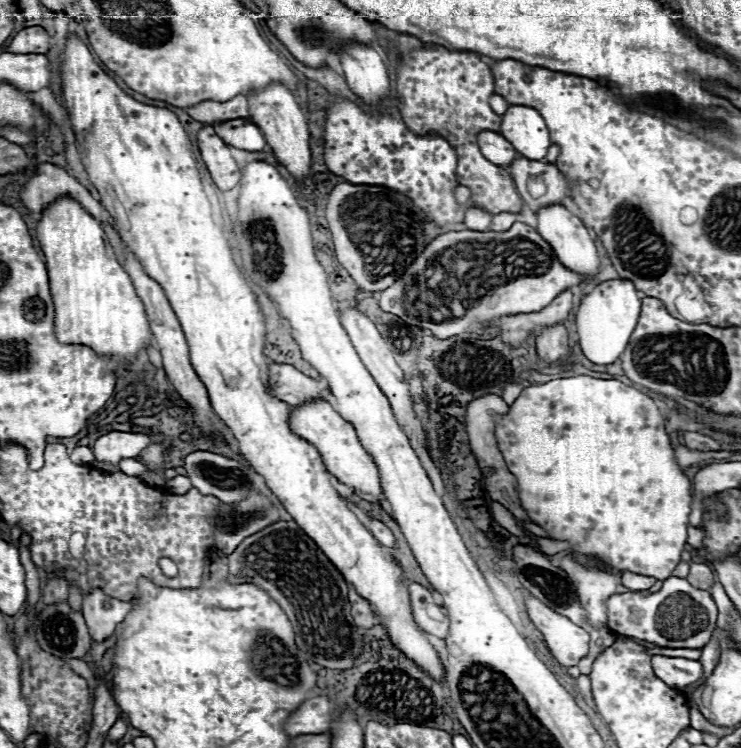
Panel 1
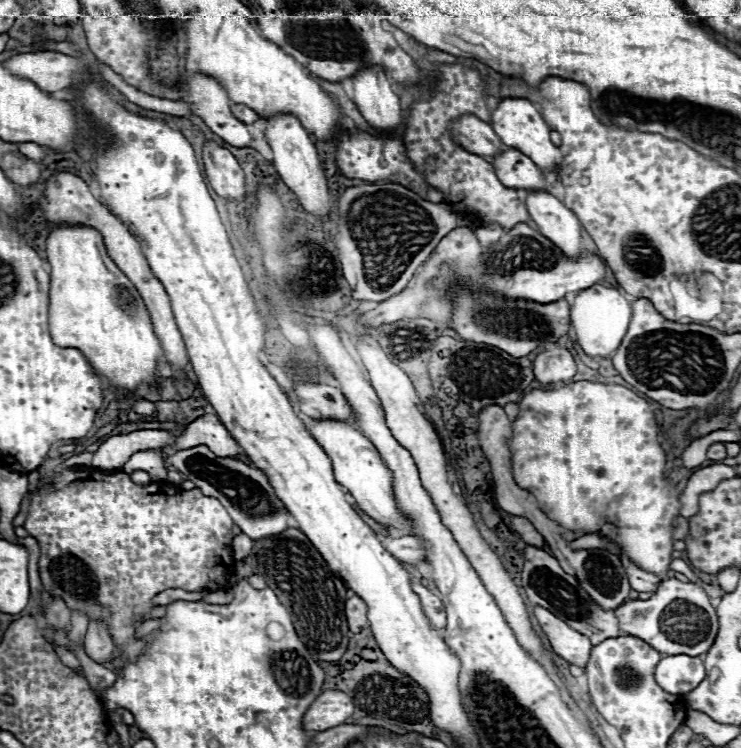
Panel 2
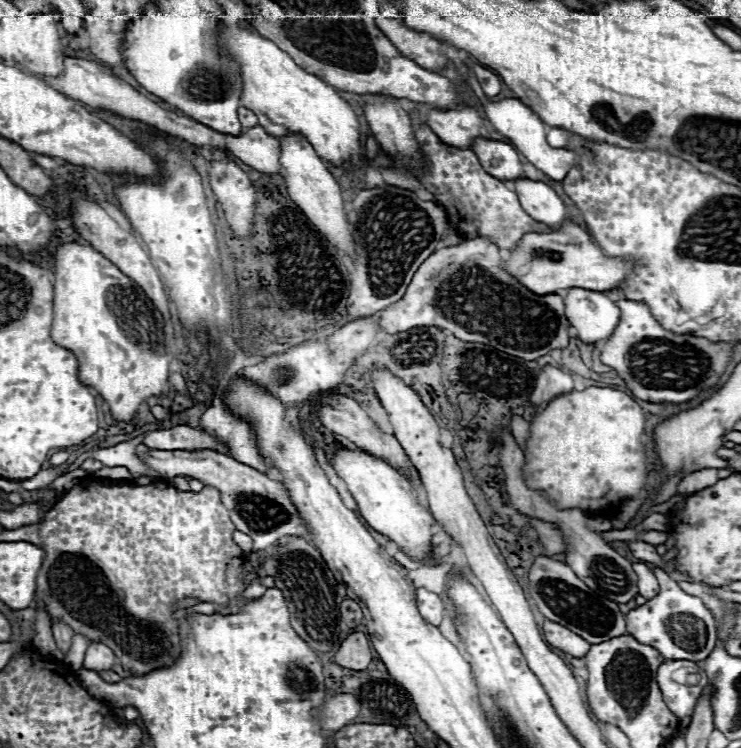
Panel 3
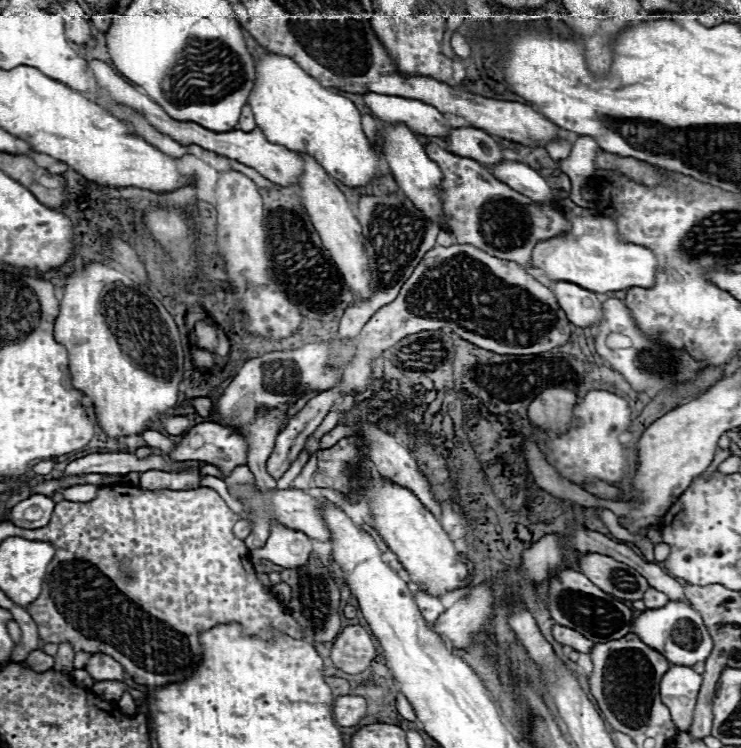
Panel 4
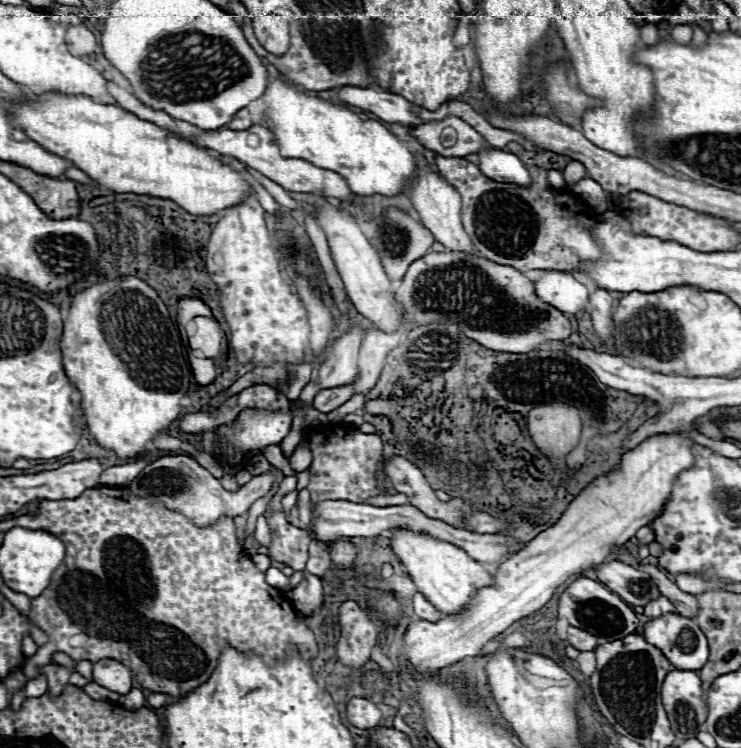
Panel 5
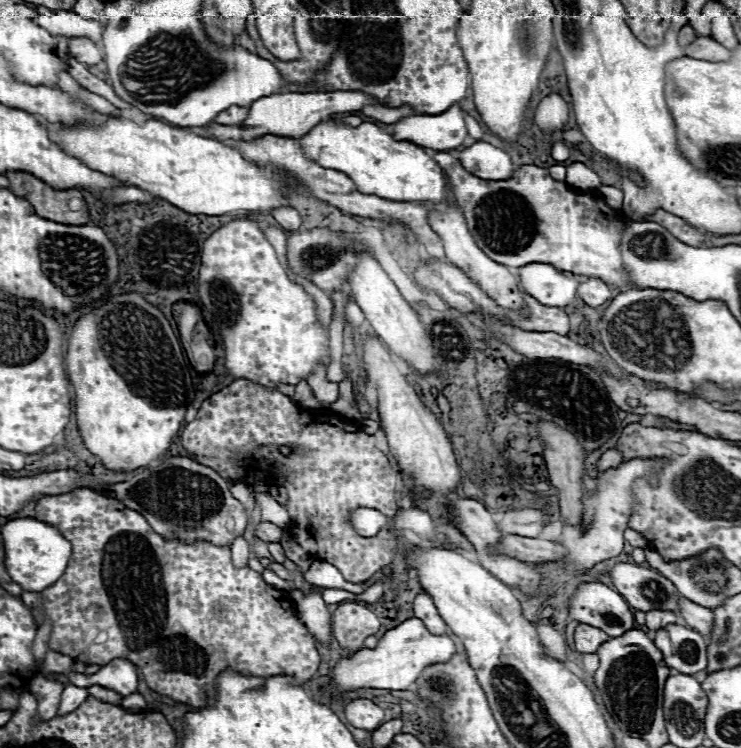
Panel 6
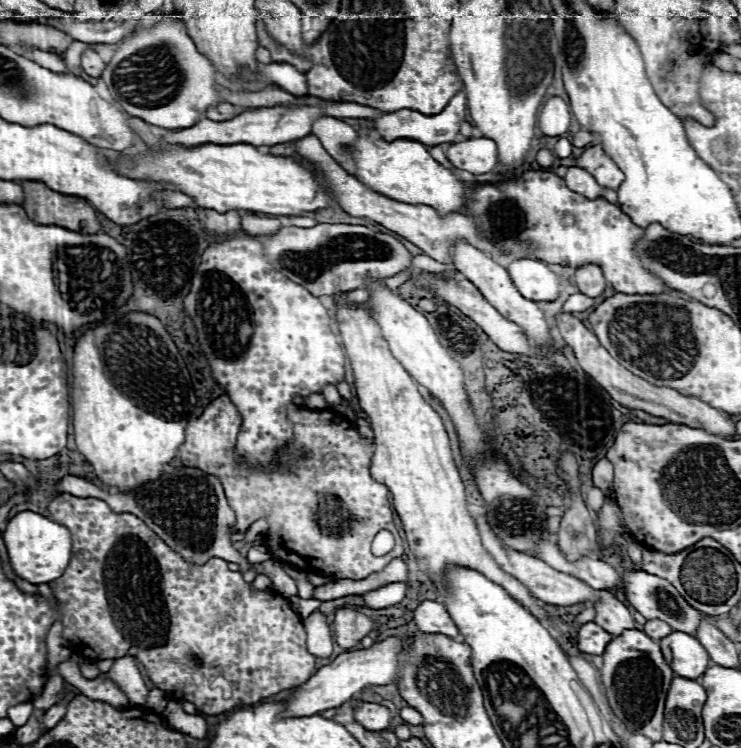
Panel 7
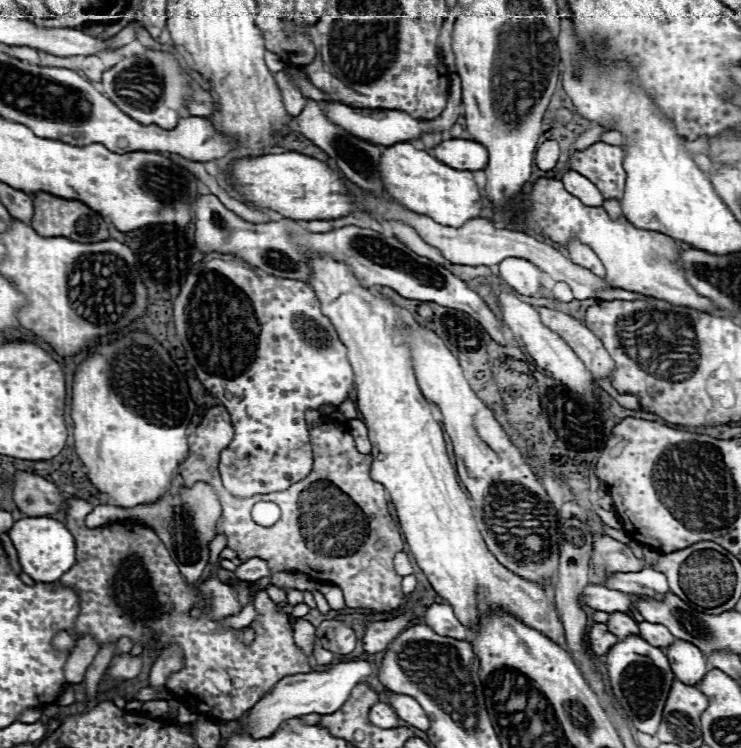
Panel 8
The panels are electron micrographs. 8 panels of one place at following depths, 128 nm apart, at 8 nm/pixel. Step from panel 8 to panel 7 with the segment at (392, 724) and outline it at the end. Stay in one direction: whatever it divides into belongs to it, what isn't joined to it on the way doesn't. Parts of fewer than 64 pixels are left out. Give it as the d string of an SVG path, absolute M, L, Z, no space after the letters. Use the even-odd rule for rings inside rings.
M358 702L358 706L354 708L354 720L358 720L358 724L362 724L370 732L380 732L390 726L390 710L380 704Z

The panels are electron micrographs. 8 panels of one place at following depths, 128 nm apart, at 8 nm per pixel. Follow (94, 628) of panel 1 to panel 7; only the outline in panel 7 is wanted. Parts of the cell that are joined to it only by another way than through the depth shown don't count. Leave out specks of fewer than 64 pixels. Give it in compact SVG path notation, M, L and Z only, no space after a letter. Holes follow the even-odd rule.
M132 656L116 658L112 668L104 676L110 678L130 698L130 704L142 706L146 702L148 688L144 686L144 680L136 668L136 658Z

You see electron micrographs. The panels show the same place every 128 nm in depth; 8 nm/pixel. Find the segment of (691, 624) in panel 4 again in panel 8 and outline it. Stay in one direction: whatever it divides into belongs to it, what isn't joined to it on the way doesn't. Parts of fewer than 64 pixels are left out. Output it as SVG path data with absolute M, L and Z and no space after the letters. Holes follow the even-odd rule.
M674 640L664 654L670 660L672 672L684 684L696 684L706 676L706 656L702 650L686 640Z

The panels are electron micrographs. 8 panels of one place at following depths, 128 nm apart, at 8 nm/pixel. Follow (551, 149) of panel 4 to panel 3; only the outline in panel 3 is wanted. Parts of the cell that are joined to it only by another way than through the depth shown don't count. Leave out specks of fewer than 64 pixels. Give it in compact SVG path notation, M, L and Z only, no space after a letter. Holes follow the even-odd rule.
M550 128L548 132L548 144L554 148L564 148L568 144L568 132L562 128Z

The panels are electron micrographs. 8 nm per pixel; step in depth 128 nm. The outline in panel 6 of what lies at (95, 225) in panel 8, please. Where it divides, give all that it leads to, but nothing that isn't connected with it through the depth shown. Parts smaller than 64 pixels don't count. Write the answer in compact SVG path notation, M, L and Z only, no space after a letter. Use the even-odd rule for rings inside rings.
M6 172L4 174L10 180L10 190L28 200L38 216L60 222L60 224L88 224L88 210L86 206L78 212L68 208L68 202L72 198L82 198L82 192L76 188L68 190L54 190L46 182L34 178L26 172Z

